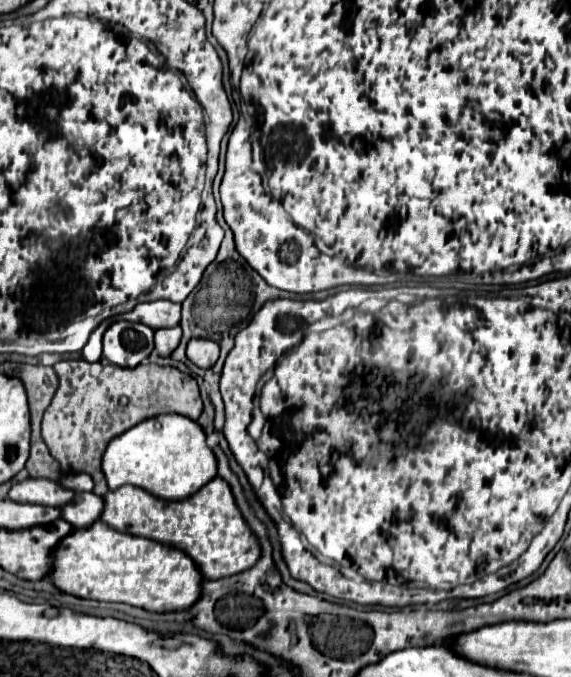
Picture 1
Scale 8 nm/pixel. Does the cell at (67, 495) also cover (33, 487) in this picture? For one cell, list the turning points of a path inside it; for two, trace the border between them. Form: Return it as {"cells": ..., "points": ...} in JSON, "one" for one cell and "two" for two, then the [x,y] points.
{"cells":"one","points":[[50,499]]}

